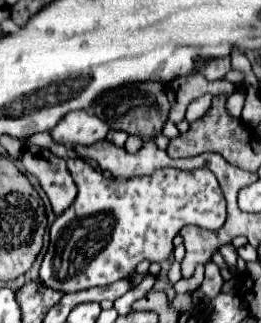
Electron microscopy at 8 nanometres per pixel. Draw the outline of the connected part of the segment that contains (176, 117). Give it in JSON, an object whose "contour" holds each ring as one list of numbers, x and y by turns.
{"contour":[[195,74,189,80,173,80,171,84,165,86,165,92,167,92,167,98,171,100,171,116,169,116,169,120,173,124,179,124,185,118,187,106,195,98,199,98,199,96,203,96,207,92,213,94,213,96,219,96,219,94,229,96,229,94,235,92,235,84,231,84,227,80,209,82,201,74]]}

